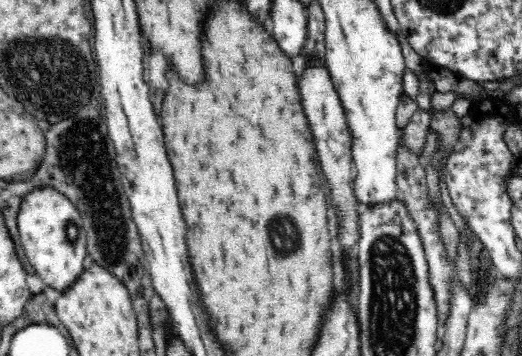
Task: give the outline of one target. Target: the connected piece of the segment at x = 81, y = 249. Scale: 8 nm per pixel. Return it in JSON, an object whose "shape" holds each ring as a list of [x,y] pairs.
{"shape":[[[43,187],[27,193],[22,199],[17,214],[17,227],[22,247],[31,267],[37,275],[55,289],[63,291],[83,271],[83,261],[87,257],[86,231],[83,219],[71,200],[53,187]]]}

